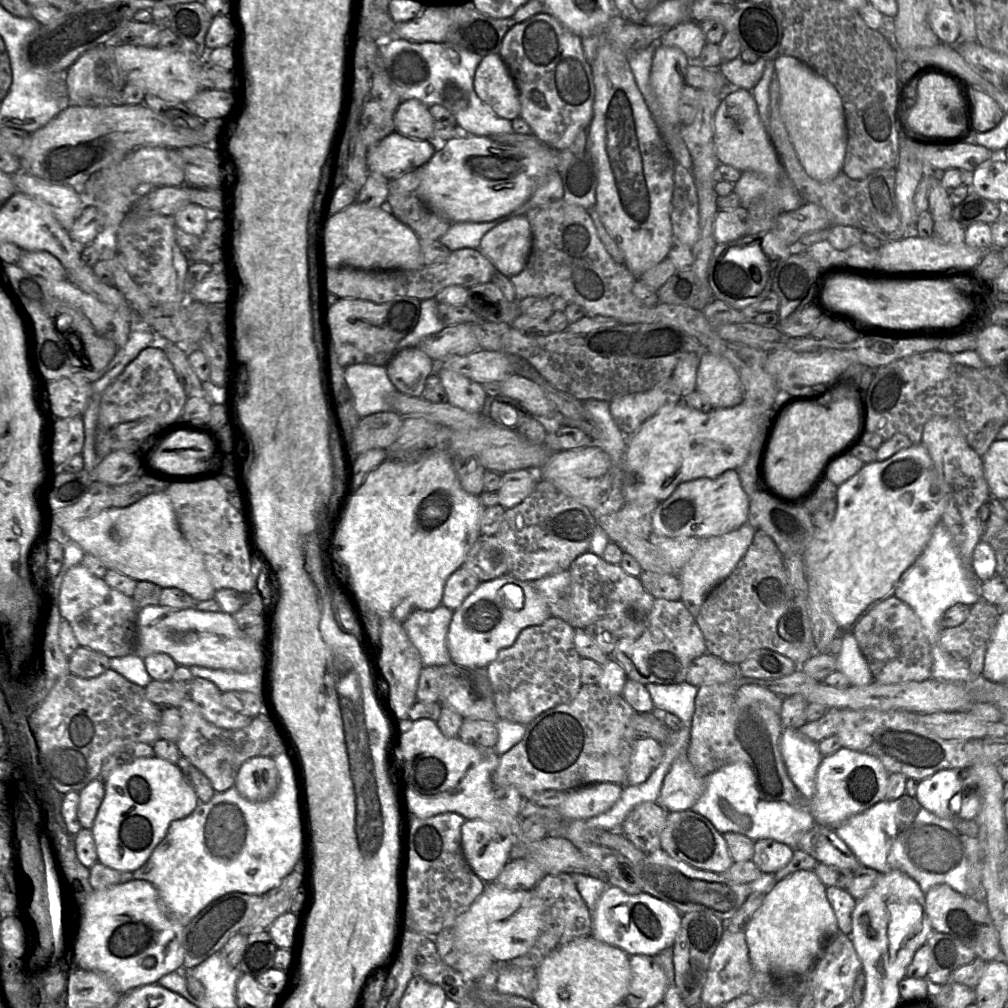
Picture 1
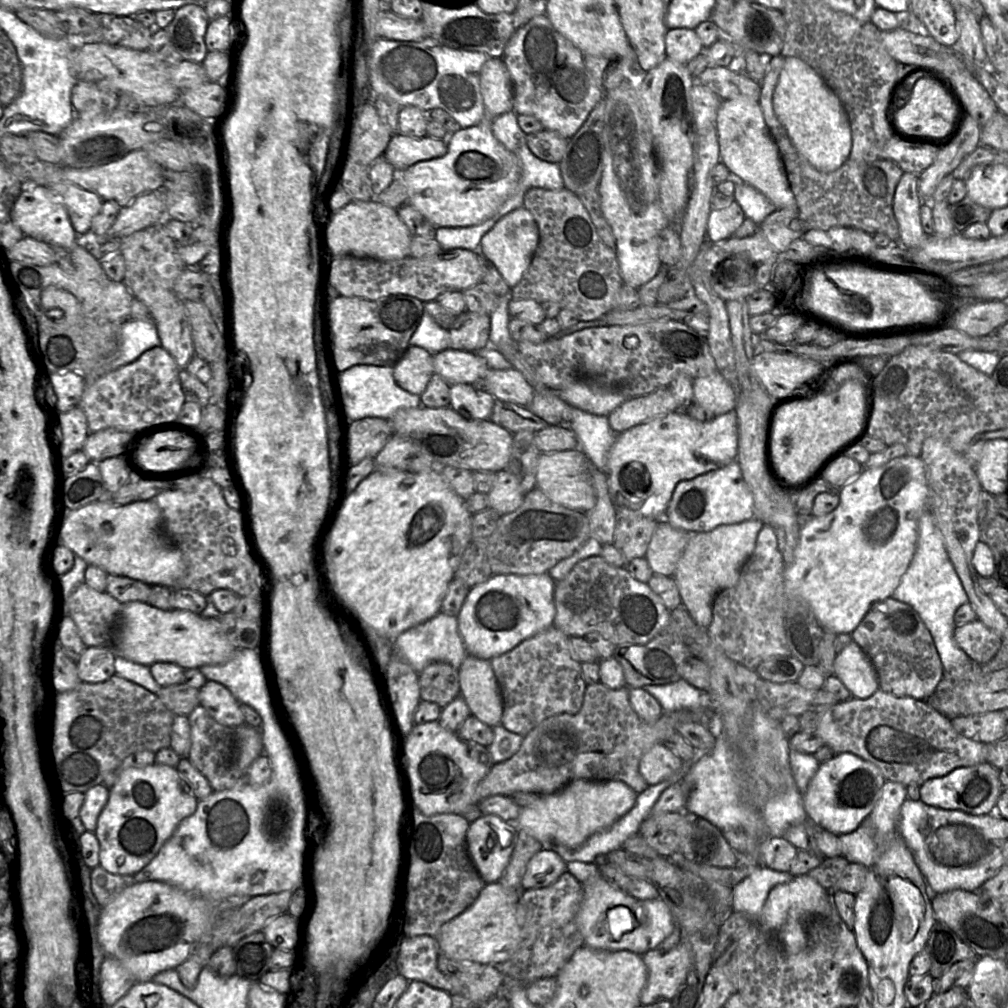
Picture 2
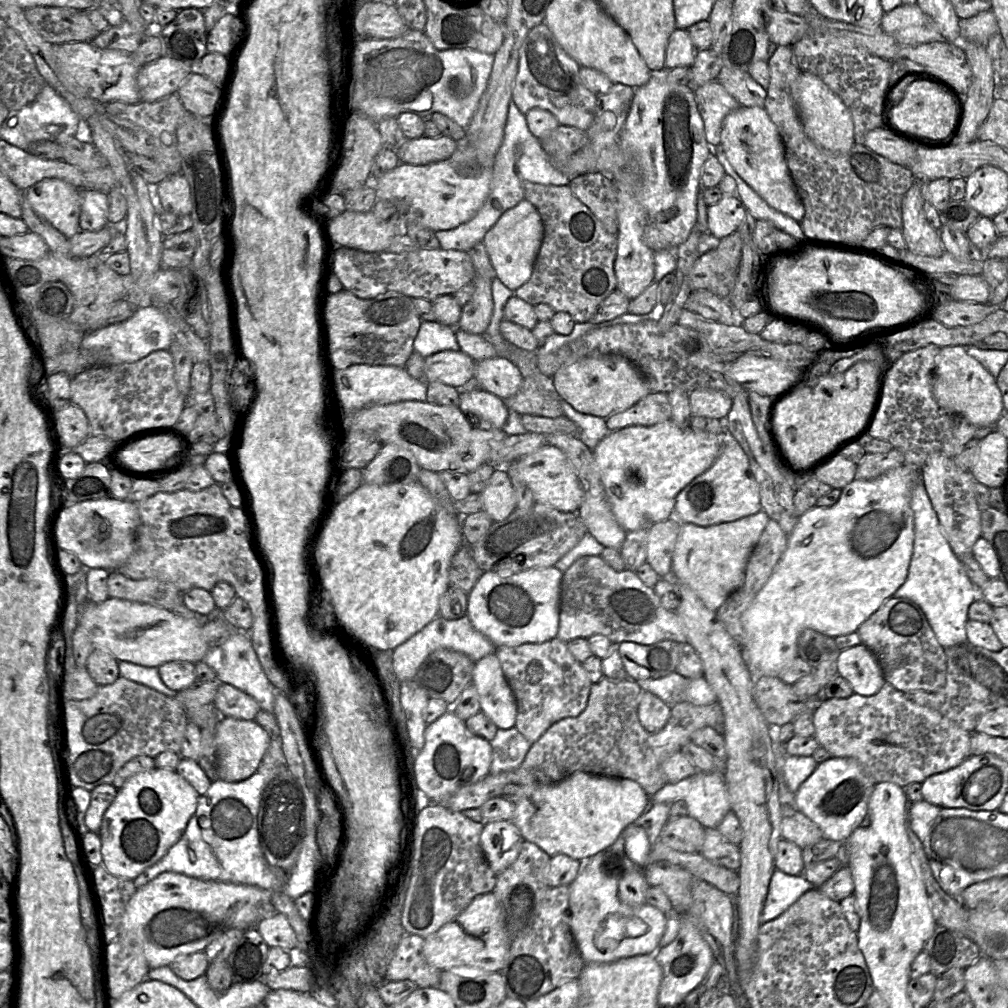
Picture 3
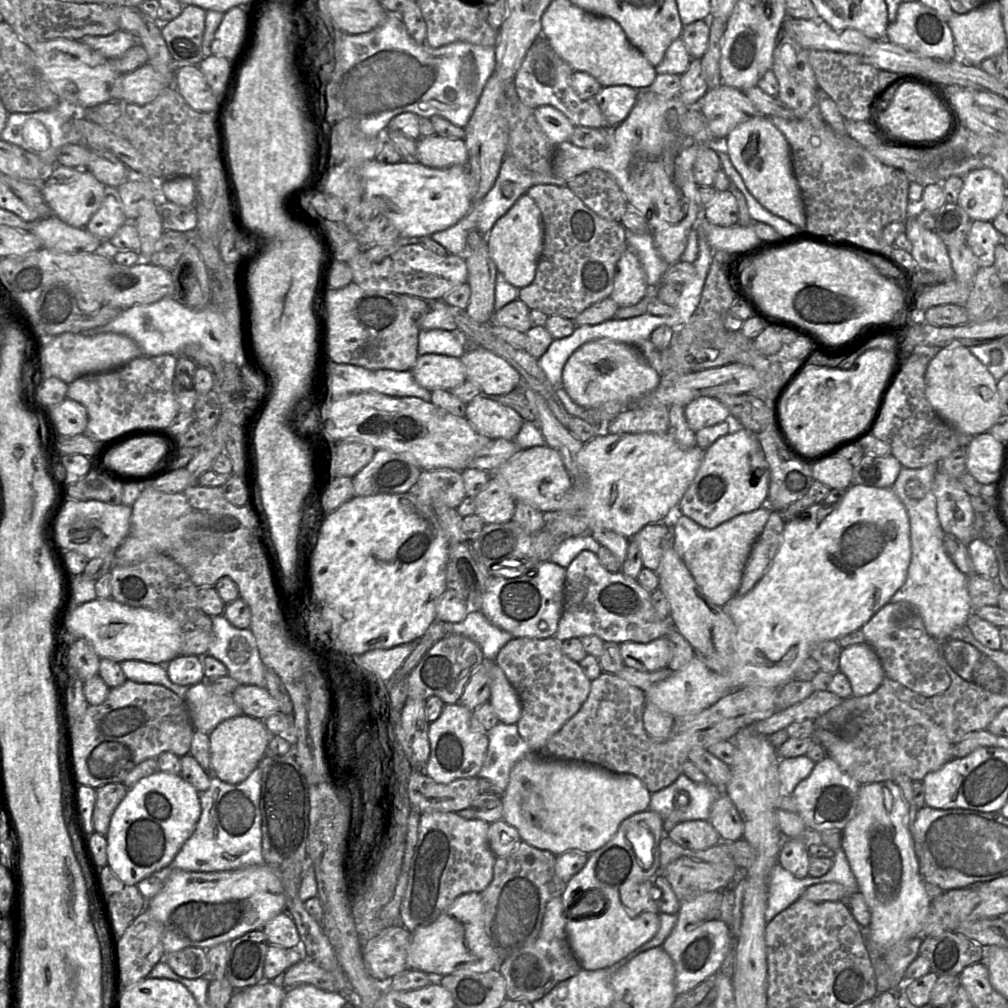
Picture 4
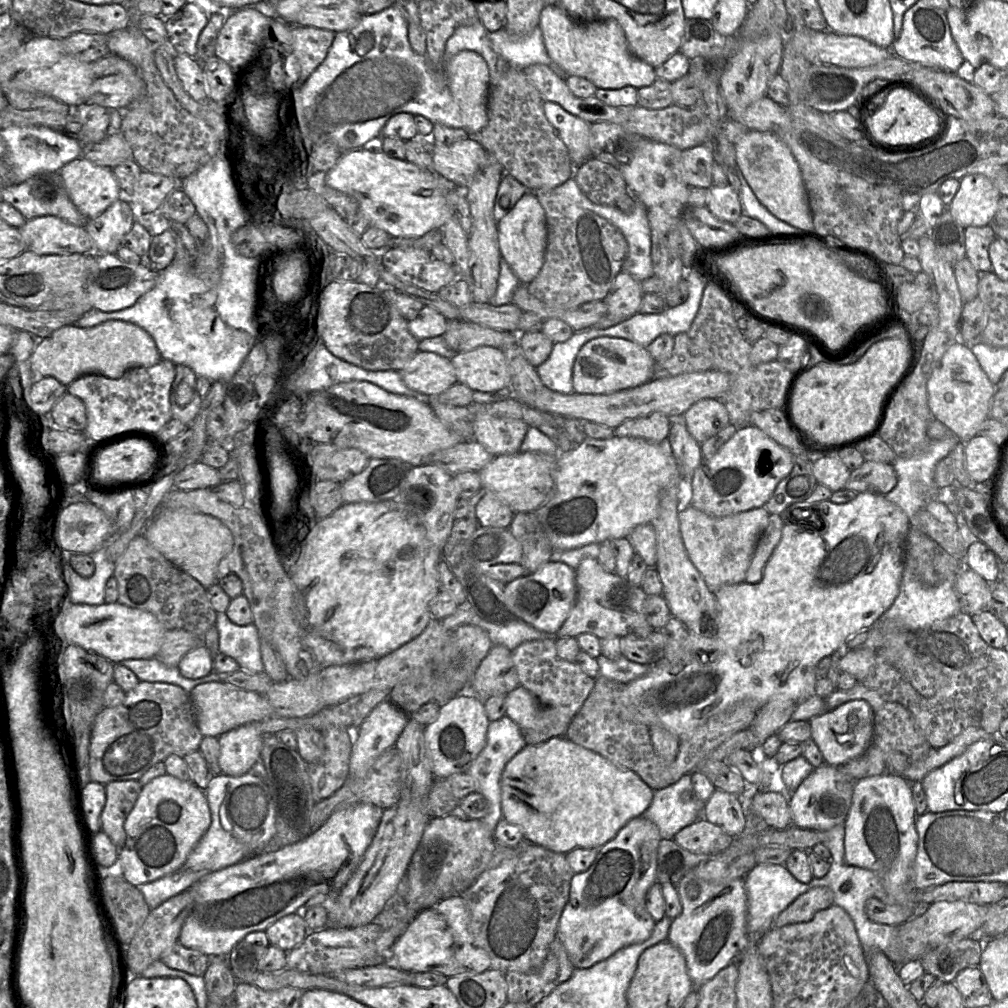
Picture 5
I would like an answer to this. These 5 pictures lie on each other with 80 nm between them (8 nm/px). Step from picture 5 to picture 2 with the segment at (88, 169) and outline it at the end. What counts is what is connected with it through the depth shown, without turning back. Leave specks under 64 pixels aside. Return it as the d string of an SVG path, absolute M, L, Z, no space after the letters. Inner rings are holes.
M26 185L15 200L9 219L24 234L50 246L72 247L77 242L77 233L62 200L44 185Z

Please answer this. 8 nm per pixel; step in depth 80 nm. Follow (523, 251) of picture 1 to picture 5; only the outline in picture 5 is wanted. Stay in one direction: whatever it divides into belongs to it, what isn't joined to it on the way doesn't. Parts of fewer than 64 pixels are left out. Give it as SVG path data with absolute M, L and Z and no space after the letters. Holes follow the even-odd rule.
M527 191L497 223L498 245L504 259L521 284L529 284L539 273L547 247L545 212L534 192Z

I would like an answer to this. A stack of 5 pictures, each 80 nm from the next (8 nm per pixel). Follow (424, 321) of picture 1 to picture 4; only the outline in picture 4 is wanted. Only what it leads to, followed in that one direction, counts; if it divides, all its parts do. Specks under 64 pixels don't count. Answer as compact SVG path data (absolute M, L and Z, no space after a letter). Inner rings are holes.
M420 329L417 352L418 356L441 354L460 358L465 352L465 344L454 331Z

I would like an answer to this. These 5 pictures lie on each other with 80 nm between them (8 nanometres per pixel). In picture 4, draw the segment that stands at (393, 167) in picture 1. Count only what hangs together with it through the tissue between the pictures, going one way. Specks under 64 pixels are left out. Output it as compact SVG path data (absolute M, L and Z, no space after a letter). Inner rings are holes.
M433 135L417 140L416 161L426 167L466 166L468 152L463 139Z

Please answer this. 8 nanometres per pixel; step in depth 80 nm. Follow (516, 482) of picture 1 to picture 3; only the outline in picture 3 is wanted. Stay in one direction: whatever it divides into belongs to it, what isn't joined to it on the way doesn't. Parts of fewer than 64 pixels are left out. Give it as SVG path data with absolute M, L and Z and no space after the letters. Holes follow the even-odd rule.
M496 468L487 486L480 493L482 510L494 522L509 517L517 508L517 497L511 478L505 468Z

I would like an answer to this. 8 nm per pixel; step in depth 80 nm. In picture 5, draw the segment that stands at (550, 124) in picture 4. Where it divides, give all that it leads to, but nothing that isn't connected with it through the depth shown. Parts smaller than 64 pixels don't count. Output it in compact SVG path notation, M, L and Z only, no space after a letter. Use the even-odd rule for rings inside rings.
M545 101L543 110L546 118L565 144L575 168L593 157L589 144L590 123L570 114L555 102Z

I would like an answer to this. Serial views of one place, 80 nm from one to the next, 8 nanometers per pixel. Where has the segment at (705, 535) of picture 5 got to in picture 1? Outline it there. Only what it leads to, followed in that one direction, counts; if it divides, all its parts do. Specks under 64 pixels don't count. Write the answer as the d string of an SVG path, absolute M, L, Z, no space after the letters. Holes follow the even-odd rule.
M746 522L740 528L727 534L700 538L700 543L695 553L677 574L682 583L680 600L682 600L694 618L698 615L709 592L736 568L752 543L756 531L753 526Z

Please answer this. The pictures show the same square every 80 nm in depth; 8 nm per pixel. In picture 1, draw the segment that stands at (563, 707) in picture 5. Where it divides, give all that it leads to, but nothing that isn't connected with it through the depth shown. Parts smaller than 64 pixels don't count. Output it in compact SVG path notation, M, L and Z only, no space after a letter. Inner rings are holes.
M551 616L541 624L524 628L515 642L499 651L487 666L499 719L528 725L538 715L572 701L582 683L581 656L575 643L575 628Z

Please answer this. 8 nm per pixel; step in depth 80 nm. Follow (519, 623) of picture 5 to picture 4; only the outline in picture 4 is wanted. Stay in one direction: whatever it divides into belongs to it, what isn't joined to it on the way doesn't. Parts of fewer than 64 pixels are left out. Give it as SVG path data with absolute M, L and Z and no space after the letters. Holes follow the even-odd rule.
M480 611L470 612L462 622L445 622L447 636L459 634L479 644L485 660L495 661L502 647L514 636L493 625Z

